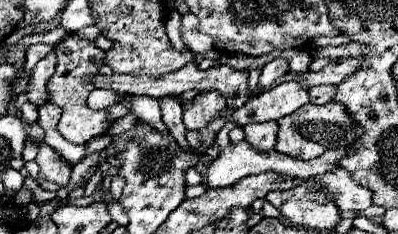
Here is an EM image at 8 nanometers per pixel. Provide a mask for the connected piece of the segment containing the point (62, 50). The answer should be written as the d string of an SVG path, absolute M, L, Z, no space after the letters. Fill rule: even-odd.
M69 35L65 37L57 47L55 47L55 55L57 55L57 69L53 79L49 79L49 95L51 95L51 103L63 107L63 115L57 123L57 131L75 145L85 145L89 139L103 135L109 127L107 121L107 111L91 111L87 107L87 95L89 91L93 91L93 85L85 85L85 77L95 75L99 65L103 65L105 59L105 51L97 49L93 41L81 39L77 35ZM67 55L67 57L61 57Z

